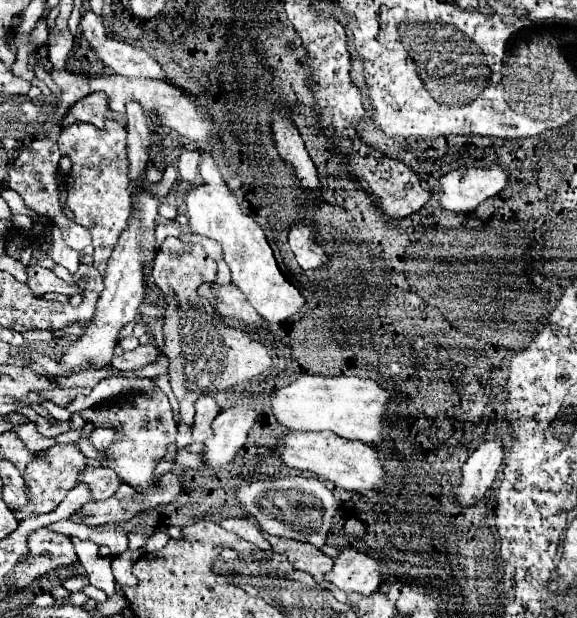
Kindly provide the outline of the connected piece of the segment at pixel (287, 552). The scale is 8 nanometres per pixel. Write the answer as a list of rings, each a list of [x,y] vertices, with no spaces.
[[[264,536],[272,544],[274,554],[282,554],[288,558],[288,562],[294,564],[298,570],[306,570],[318,586],[330,586],[324,582],[324,574],[332,568],[332,558],[322,554],[316,546],[308,542],[298,542],[292,538],[278,538],[278,536]]]

